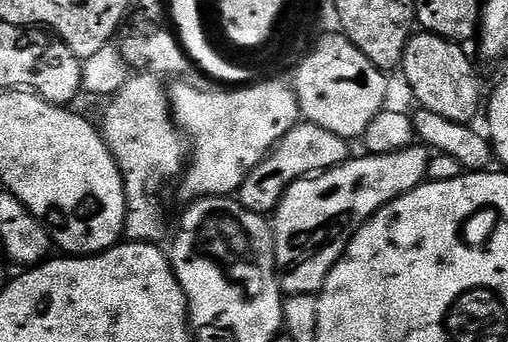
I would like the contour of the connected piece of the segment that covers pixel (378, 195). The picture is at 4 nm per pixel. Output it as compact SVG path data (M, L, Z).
M414 145L390 155L365 153L362 156L362 159L350 158L348 163L341 163L330 171L322 171L316 177L306 177L293 183L277 204L277 220L274 218L271 226L277 253L277 278L281 280L281 289L286 296L317 295L356 231L381 207L426 182L431 166L430 148L424 145Z

